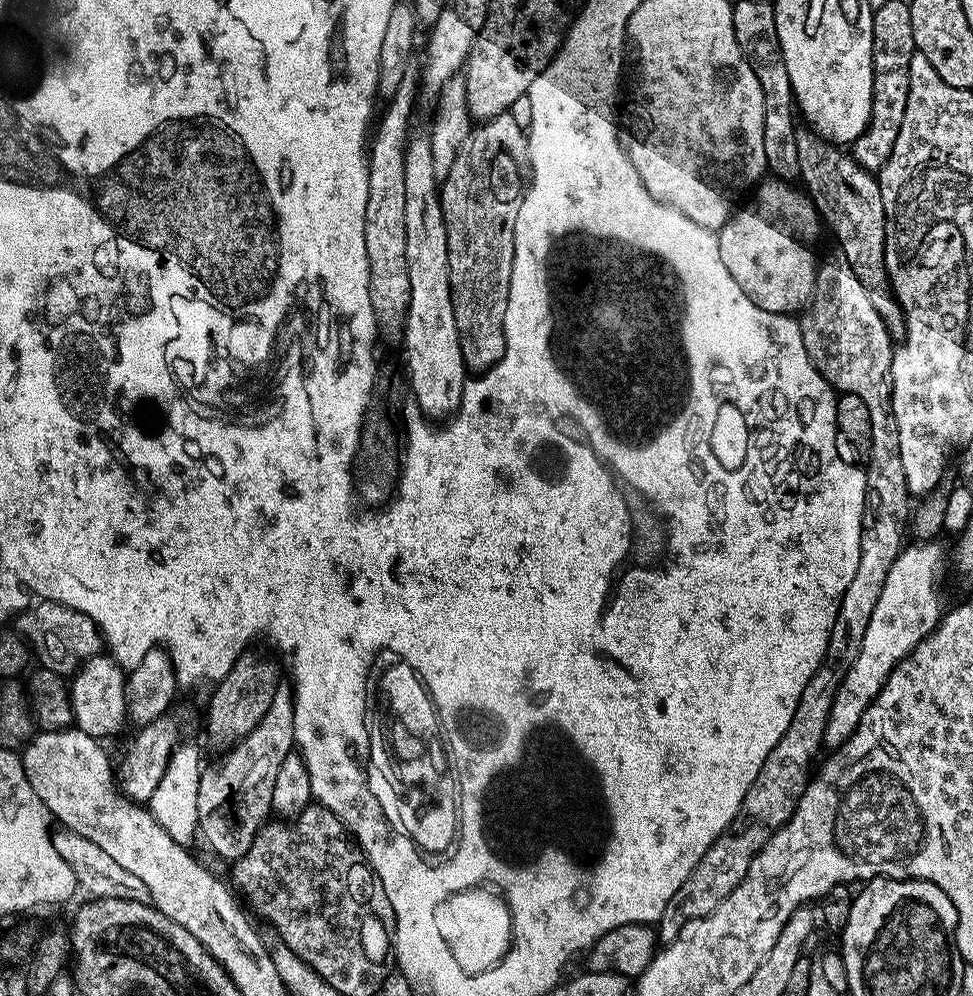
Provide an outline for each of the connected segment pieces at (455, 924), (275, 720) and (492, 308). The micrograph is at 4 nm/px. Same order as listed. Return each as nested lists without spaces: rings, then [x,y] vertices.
[[[472,890],[463,892],[455,892],[450,898],[452,904],[452,920],[437,919],[438,934],[442,934],[442,938],[448,941],[450,950],[454,954],[454,960],[461,966],[465,975],[469,979],[480,980],[480,976],[488,975],[488,972],[496,972],[496,968],[500,964],[504,964],[504,960],[508,960],[508,956],[512,956],[511,947],[513,945],[513,922],[510,918],[504,920],[476,920],[476,895]]]
[[[291,687],[276,689],[270,710],[242,738],[223,753],[224,761],[217,768],[201,771],[198,786],[199,835],[227,862],[234,862],[250,850],[254,838],[260,833],[272,812],[271,794],[274,778],[283,759],[294,748],[294,706]]]
[[[506,111],[473,127],[469,136],[461,143],[450,172],[438,188],[446,226],[448,281],[452,291],[454,322],[458,326],[465,369],[476,374],[483,374],[493,368],[506,350],[504,319],[510,311],[512,295],[514,222],[518,218],[520,203],[530,180],[526,128],[512,115],[511,111]]]

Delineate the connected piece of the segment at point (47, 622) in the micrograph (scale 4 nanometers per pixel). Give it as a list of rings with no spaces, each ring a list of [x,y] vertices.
[[[41,600],[24,608],[16,618],[15,631],[28,641],[31,655],[35,659],[36,656],[40,659],[39,667],[61,674],[72,674],[78,667],[78,661],[83,662],[92,656],[101,655],[100,627],[89,616],[70,606],[59,604],[53,600]]]

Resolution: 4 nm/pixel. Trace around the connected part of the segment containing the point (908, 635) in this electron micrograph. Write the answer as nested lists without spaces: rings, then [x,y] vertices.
[[[936,538],[917,539],[914,544],[901,548],[894,566],[890,566],[886,586],[882,586],[882,594],[878,594],[878,606],[874,606],[874,614],[870,614],[866,634],[862,637],[862,650],[854,666],[850,666],[846,678],[842,678],[838,694],[834,694],[824,730],[822,744],[825,749],[835,750],[848,741],[889,674],[940,625],[946,611],[940,587],[944,584],[944,567],[949,567],[950,560],[946,548],[944,552],[939,542]]]

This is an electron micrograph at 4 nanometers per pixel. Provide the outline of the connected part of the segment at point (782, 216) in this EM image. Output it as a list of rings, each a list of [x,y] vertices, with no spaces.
[[[765,178],[761,180],[759,184],[755,185],[754,191],[747,199],[748,198],[749,200],[746,201],[741,208],[739,205],[739,207],[733,211],[732,215],[728,217],[726,223],[718,229],[718,250],[722,254],[722,262],[726,262],[726,270],[730,270],[730,278],[734,278],[734,282],[738,282],[738,286],[742,286],[744,293],[746,293],[755,304],[762,306],[762,310],[783,312],[785,314],[799,313],[801,310],[807,308],[809,300],[812,299],[812,291],[816,285],[816,269],[818,267],[818,256],[816,260],[816,239],[820,236],[820,228],[822,232],[822,217],[820,213],[817,212],[816,207],[812,205],[812,199],[809,198],[807,192],[801,190],[795,183],[787,180]]]

